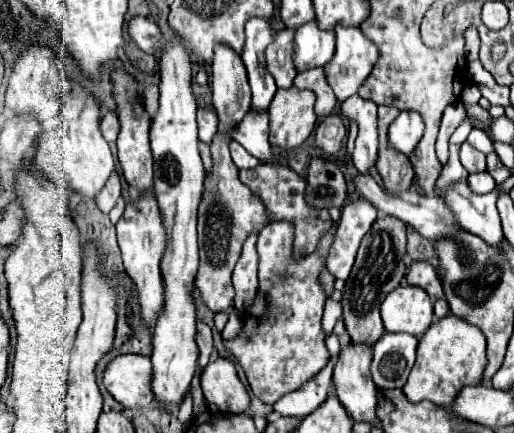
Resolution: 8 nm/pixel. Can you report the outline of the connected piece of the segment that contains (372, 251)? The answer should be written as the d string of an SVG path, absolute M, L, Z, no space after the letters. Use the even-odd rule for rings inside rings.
M393 216L377 218L377 222L371 226L371 230L365 234L359 246L353 270L349 278L345 280L345 290L343 290L343 300L341 300L345 328L353 344L373 346L385 334L379 310L385 296L391 290L395 290L401 278L405 276L403 256L405 256L405 224Z

